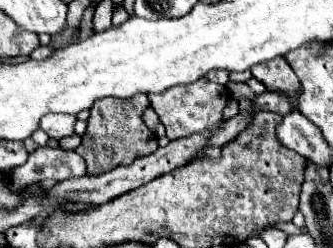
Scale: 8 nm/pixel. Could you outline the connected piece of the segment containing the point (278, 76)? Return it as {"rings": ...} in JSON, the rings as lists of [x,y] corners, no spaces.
{"rings":[[[283,57],[271,59],[267,63],[259,63],[257,67],[251,67],[251,73],[257,81],[261,81],[267,87],[267,91],[277,91],[277,93],[281,91],[291,99],[293,109],[299,109],[301,83]]]}

